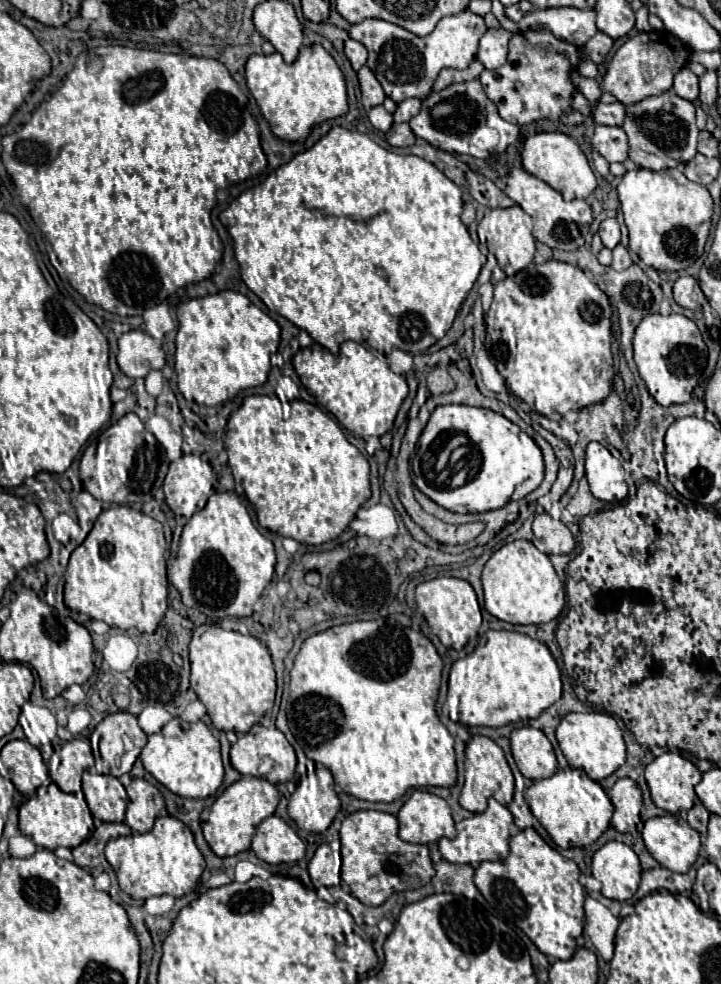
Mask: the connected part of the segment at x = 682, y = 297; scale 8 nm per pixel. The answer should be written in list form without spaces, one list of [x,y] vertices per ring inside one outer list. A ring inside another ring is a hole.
[[[682,276],[674,282],[674,300],[676,304],[680,304],[682,308],[692,308],[698,310],[704,304],[704,296],[702,290],[698,286],[698,282],[692,276]]]

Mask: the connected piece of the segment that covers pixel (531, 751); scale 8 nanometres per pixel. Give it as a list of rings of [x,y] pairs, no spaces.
[[[530,726],[514,730],[510,735],[510,748],[518,770],[530,780],[550,778],[558,768],[554,748],[542,730]]]

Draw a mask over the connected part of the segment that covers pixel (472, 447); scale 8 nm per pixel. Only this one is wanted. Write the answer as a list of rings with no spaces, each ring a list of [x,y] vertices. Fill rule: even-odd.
[[[438,406],[422,430],[416,454],[410,460],[414,484],[430,500],[450,512],[488,512],[506,506],[510,500],[520,500],[536,490],[544,478],[544,460],[536,442],[524,434],[502,414],[474,406]]]

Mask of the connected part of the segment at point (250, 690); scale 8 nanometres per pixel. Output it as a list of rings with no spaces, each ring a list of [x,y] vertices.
[[[198,626],[192,632],[192,642],[189,643],[190,686],[196,692],[198,700],[206,706],[212,724],[218,730],[232,730],[236,734],[246,734],[272,706],[276,694],[276,672],[268,648],[254,636],[242,636],[238,632],[224,630],[220,626]]]

